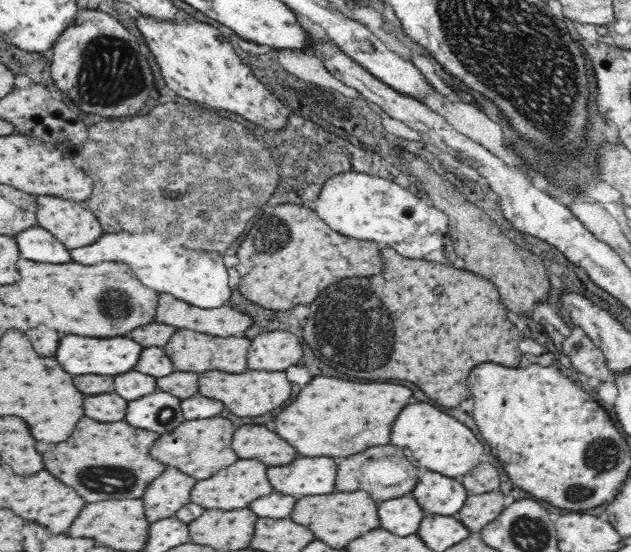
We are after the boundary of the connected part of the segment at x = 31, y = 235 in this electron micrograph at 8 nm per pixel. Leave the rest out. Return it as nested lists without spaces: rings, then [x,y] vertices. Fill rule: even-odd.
[[[34,226],[16,236],[20,246],[20,254],[26,260],[34,262],[50,262],[50,264],[66,264],[70,262],[71,254],[59,240],[56,240],[48,230]]]

